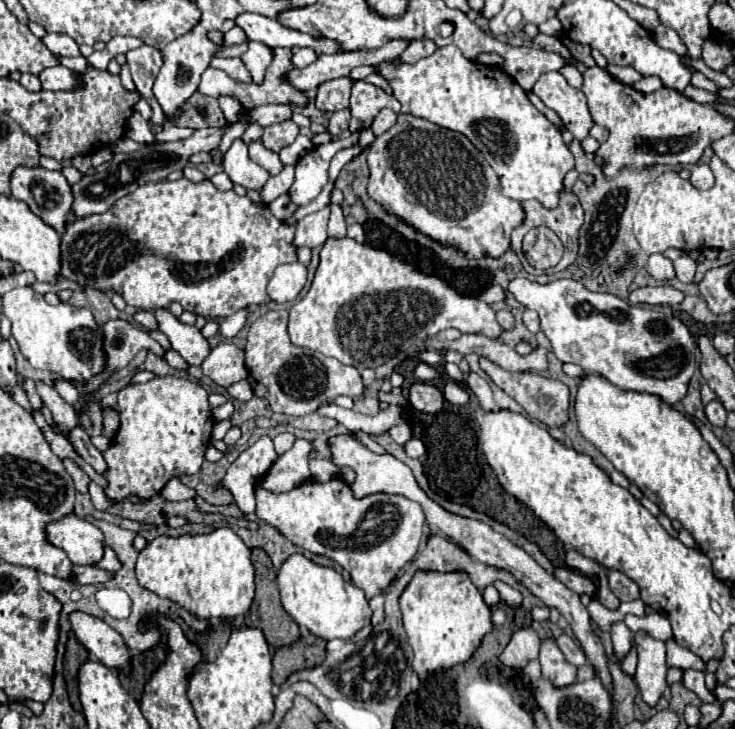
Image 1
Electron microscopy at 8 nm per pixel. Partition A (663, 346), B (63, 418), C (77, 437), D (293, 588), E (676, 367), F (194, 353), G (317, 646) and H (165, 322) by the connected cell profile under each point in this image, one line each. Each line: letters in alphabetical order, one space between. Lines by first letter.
A E
B
C
D
F H
G

